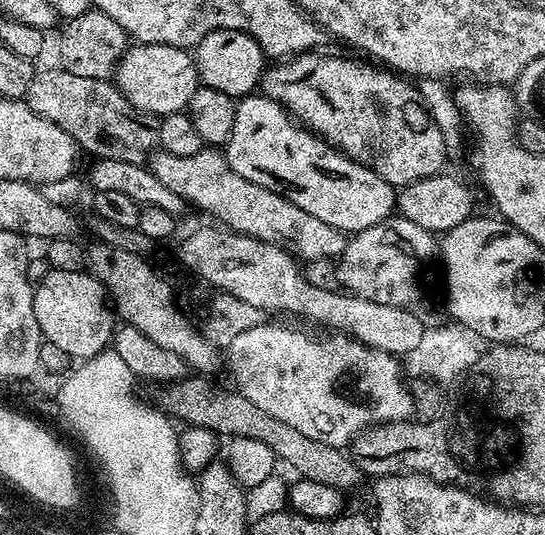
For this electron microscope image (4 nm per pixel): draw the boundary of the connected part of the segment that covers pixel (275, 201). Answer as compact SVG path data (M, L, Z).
M204 146L197 154L185 154L184 156L159 150L150 157L149 167L153 175L164 186L169 186L169 190L173 194L180 196L190 207L192 204L193 207L208 212L215 219L212 221L216 225L226 228L228 232L240 232L246 236L257 238L261 242L275 244L303 262L313 259L334 261L343 254L343 247L347 244L348 237L338 228L329 226L329 222L321 222L321 218L313 218L313 214L305 214L305 210L301 210L301 206L289 202L273 190L265 190L265 186L257 186L253 182L241 178L241 174L237 174L229 166L226 155L214 147Z

